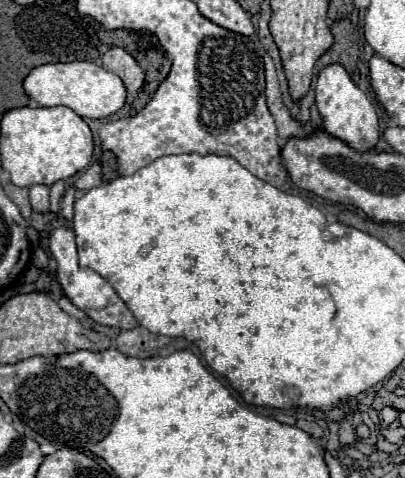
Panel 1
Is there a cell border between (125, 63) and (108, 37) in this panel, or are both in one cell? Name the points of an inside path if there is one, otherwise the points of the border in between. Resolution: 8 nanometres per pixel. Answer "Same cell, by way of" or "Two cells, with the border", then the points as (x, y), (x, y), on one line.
Two cells, with the border (116, 47), (123, 47), (136, 59), (144, 70), (145, 81), (138, 94)

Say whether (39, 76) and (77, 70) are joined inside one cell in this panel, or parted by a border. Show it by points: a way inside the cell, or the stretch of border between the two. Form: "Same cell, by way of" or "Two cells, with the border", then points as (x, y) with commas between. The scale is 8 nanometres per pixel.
Same cell, by way of (74, 73)

